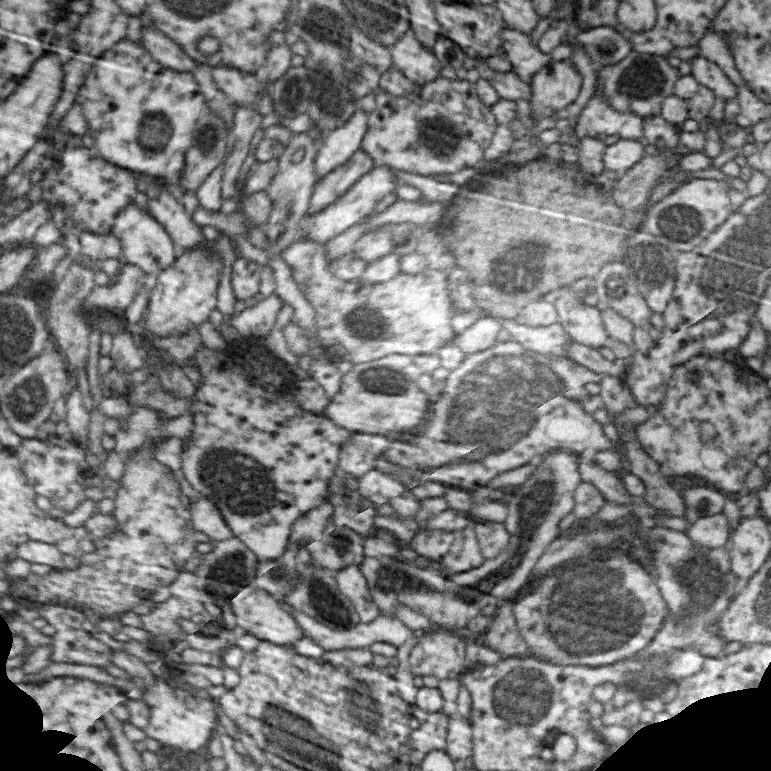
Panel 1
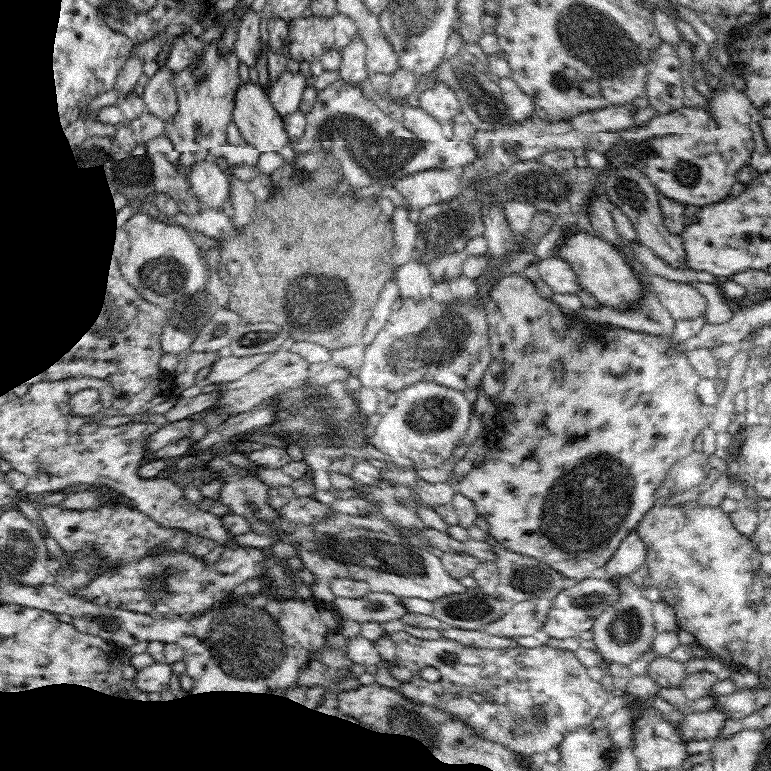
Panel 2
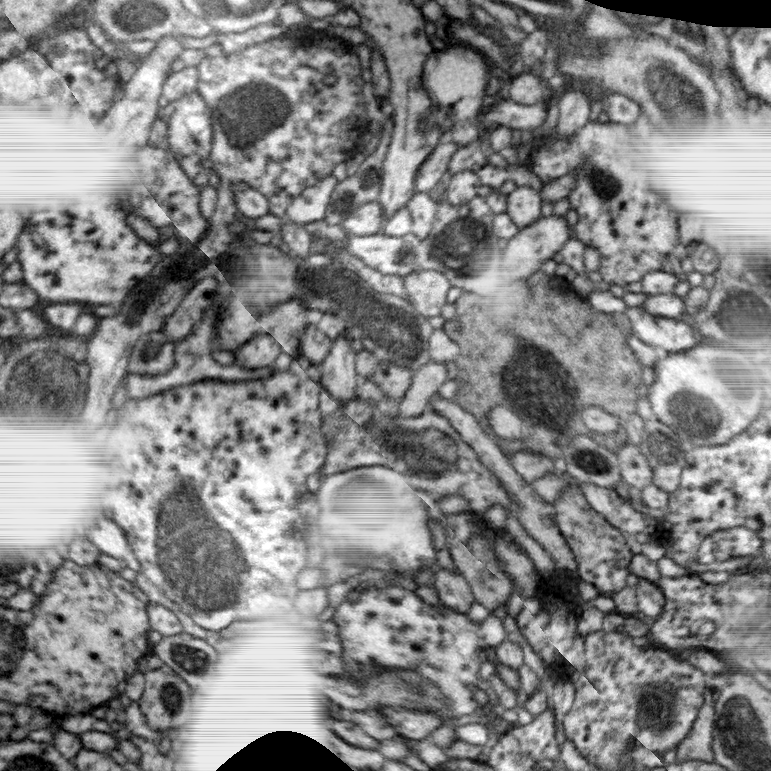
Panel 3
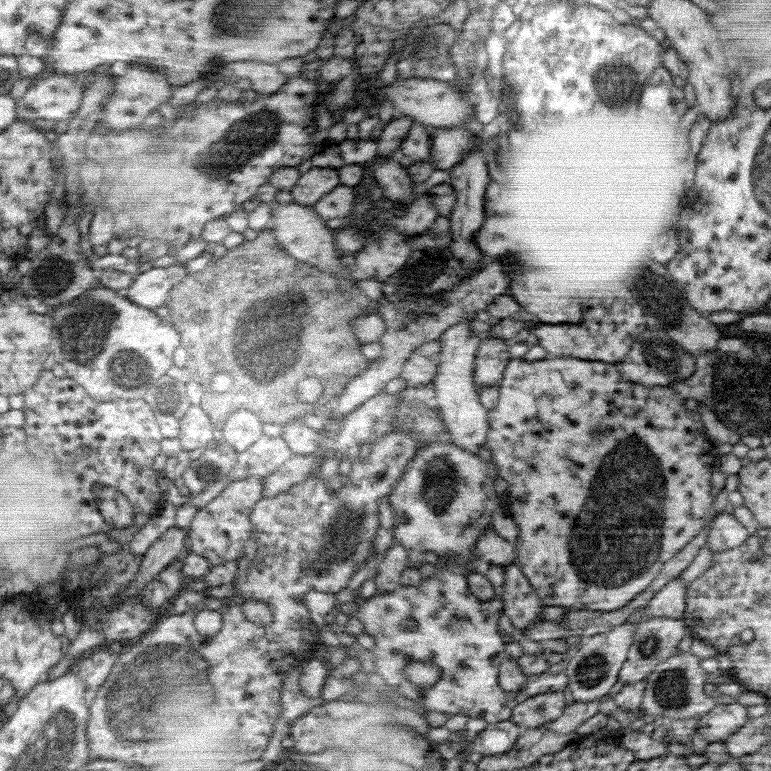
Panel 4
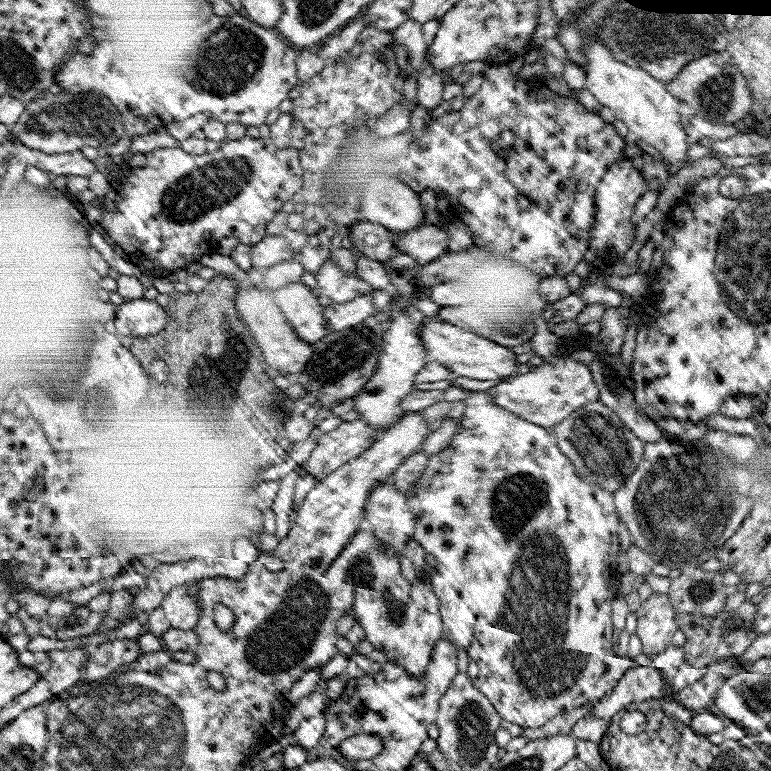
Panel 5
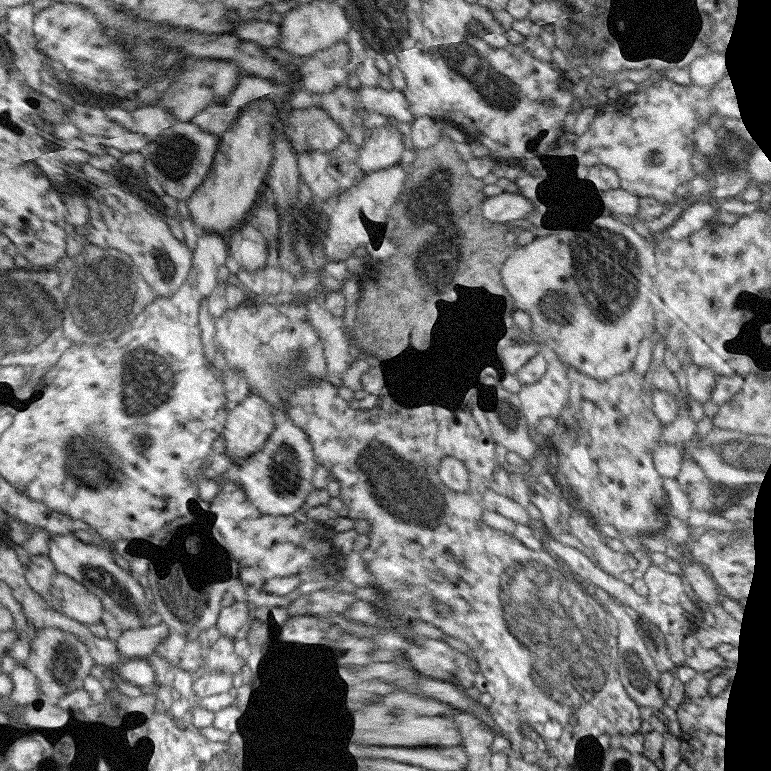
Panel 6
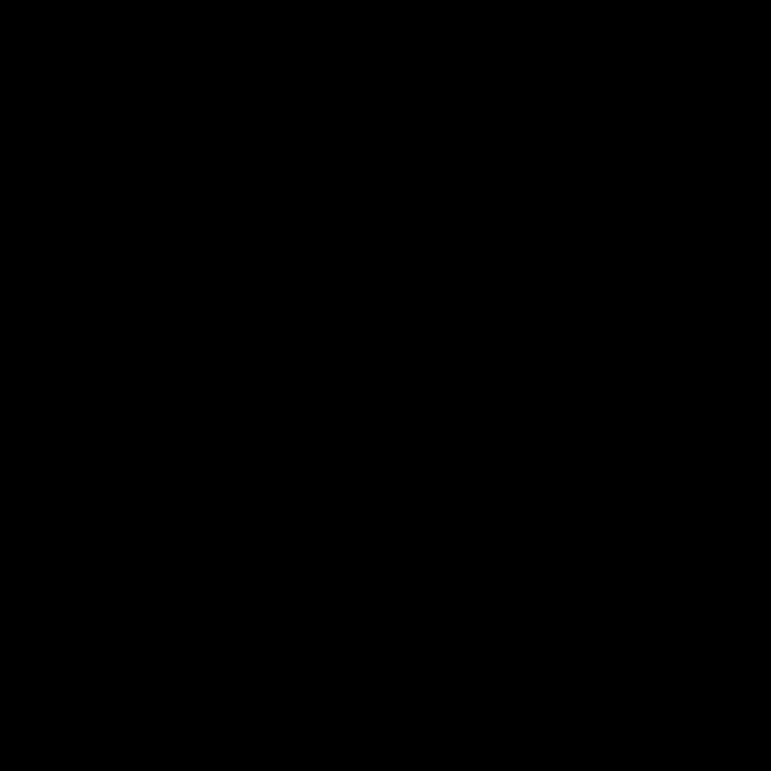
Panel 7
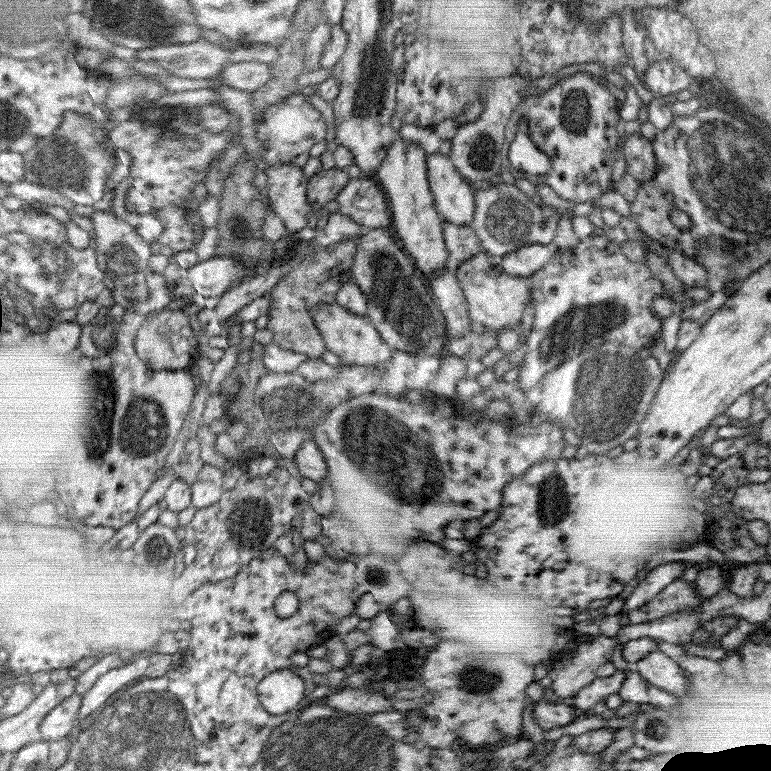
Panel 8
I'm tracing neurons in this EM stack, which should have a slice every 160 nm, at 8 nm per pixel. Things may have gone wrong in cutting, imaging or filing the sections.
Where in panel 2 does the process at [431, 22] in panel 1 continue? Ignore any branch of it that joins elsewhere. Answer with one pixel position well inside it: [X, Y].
[353, 70]

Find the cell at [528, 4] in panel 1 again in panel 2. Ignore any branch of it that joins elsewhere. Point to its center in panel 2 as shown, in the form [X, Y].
[293, 3]

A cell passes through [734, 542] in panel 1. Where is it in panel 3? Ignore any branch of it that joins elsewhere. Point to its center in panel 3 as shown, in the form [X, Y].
[748, 741]

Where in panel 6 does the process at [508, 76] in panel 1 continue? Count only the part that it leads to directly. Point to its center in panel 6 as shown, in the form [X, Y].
[393, 104]

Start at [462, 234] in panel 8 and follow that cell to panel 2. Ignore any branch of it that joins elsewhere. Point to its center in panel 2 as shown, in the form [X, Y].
[442, 102]

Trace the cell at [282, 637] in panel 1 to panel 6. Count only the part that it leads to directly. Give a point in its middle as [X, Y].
[72, 599]

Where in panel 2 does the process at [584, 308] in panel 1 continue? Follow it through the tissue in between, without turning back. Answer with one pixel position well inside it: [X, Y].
[230, 369]

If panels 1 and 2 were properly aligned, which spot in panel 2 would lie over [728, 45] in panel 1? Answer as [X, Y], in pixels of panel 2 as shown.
[97, 57]

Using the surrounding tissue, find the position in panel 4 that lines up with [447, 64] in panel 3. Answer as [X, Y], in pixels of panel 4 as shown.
[436, 24]

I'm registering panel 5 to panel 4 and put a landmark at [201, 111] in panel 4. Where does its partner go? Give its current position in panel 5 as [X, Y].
[162, 152]

